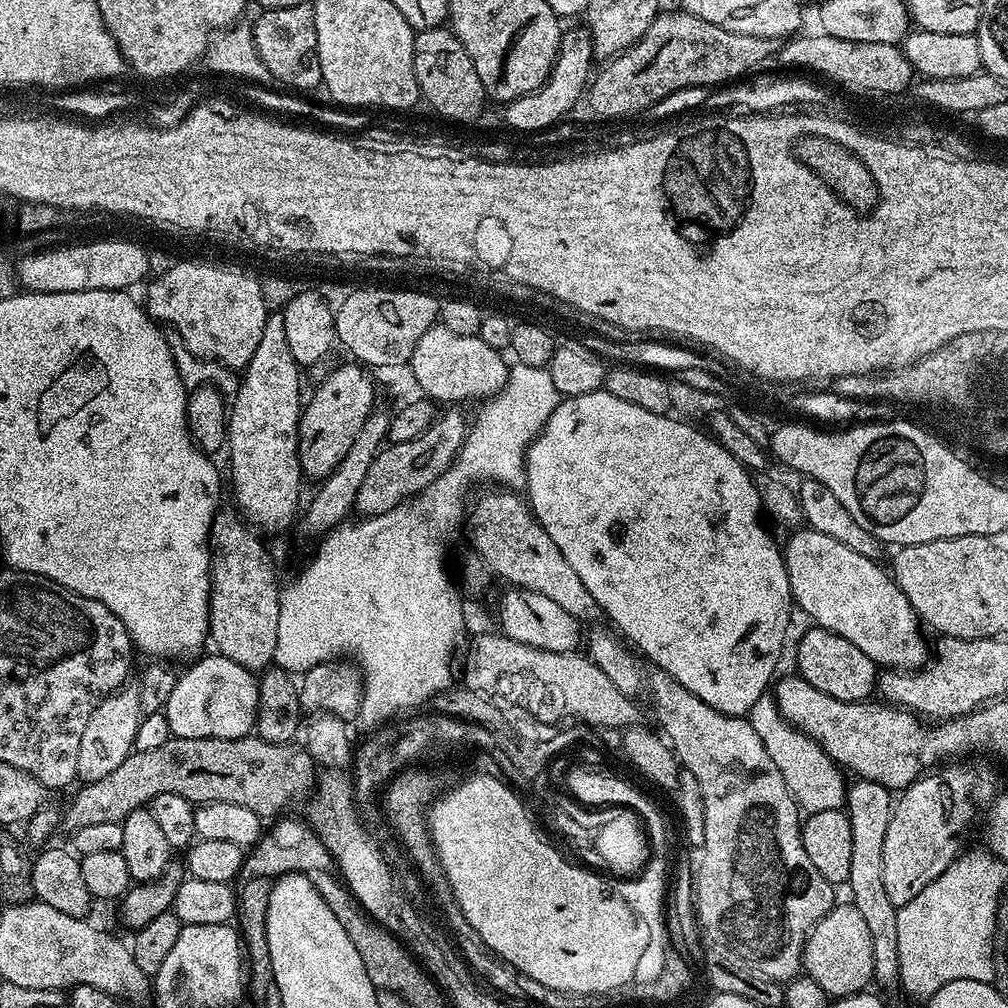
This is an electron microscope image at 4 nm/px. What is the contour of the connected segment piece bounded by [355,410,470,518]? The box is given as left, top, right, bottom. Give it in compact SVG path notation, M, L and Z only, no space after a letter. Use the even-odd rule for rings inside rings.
M460 410L441 411L436 421L425 432L418 434L418 438L410 438L410 442L389 443L381 447L376 457L370 462L370 470L366 470L366 479L358 490L355 511L361 512L361 517L381 516L394 510L399 504L423 492L426 486L433 484L456 461L456 457L460 455L460 448L468 438L470 427L469 421L467 419L464 421L463 414L456 411Z

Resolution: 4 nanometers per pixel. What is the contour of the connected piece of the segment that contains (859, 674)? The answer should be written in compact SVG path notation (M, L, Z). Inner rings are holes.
M819 626L809 627L809 632L796 644L795 671L814 690L822 690L822 694L830 694L830 698L838 698L846 702L864 702L871 692L878 688L878 665L869 656L862 654L854 642L846 642L836 632Z

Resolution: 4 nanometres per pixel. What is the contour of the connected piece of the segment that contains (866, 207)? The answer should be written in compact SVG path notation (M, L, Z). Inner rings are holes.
M796 132L796 136L788 141L788 156L804 168L804 172L812 172L820 184L824 184L824 192L840 204L840 208L856 215L869 216L879 211L883 193L880 181L876 180L876 168L856 152L856 148L848 148L848 144L840 144L840 140L832 140L828 132ZM829 152L833 153L828 156Z

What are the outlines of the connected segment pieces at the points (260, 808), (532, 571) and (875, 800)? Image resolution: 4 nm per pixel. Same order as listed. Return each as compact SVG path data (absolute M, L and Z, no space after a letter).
M256 734L242 738L182 738L173 736L162 742L155 750L132 751L106 778L87 781L84 789L72 800L72 805L63 809L63 827L75 830L82 826L95 826L101 822L121 823L134 810L151 805L158 794L182 794L193 806L218 802L234 802L234 806L246 806L261 818L276 816L283 808L296 804L300 799L311 797L316 787L318 765L303 747L295 748L295 743L274 744L266 742Z
M512 490L496 491L500 492L488 492L485 496L478 497L473 504L471 501L466 512L466 532L468 528L468 536L472 539L471 547L485 560L493 577L500 579L501 576L506 582L505 585L534 590L534 594L543 594L545 598L550 598L555 604L562 606L562 610L566 610L566 614L576 617L577 621L599 621L596 619L601 619L602 613L598 602L594 602L590 590L586 590L586 586L582 586L582 578L578 578L578 573L571 568L570 562L566 562L562 550L558 550L558 546L554 546L550 534L546 534L546 530L542 530L542 526L532 515L532 509L528 507L527 499L523 495L515 496L512 493L515 491Z
M857 779L856 785L849 787L846 792L846 811L850 820L850 878L848 879L847 891L852 891L850 902L862 914L866 921L866 927L870 929L870 943L874 946L874 970L872 975L875 983L888 988L900 979L900 967L898 966L898 918L896 907L890 902L882 883L882 842L886 842L886 826L890 826L892 817L892 805L894 796L889 789L883 788L878 782Z

